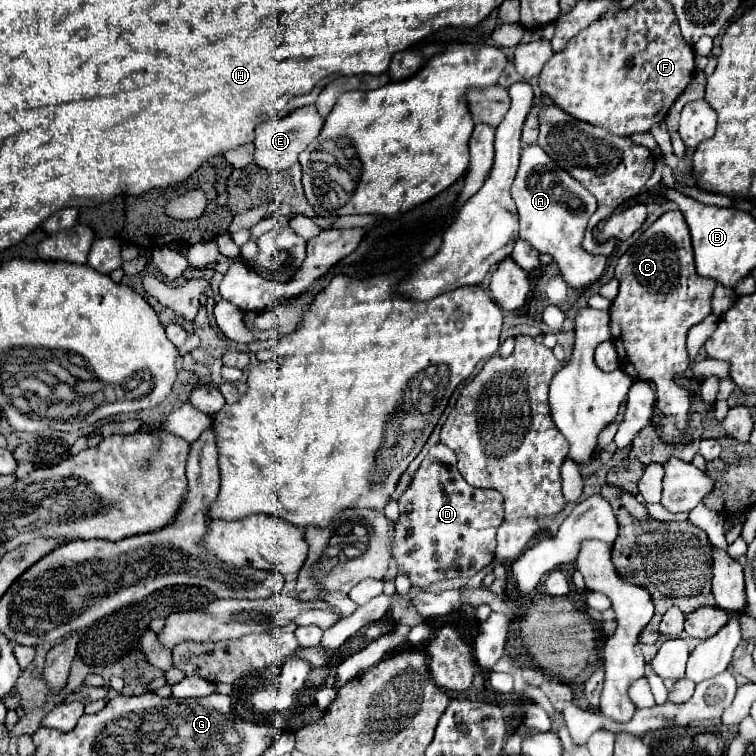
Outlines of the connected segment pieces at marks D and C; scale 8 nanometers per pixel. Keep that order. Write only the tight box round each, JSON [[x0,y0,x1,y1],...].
[[393,443,503,587],[609,209,717,417]]

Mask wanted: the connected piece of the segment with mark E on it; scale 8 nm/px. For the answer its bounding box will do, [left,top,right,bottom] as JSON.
[255,105,323,171]

